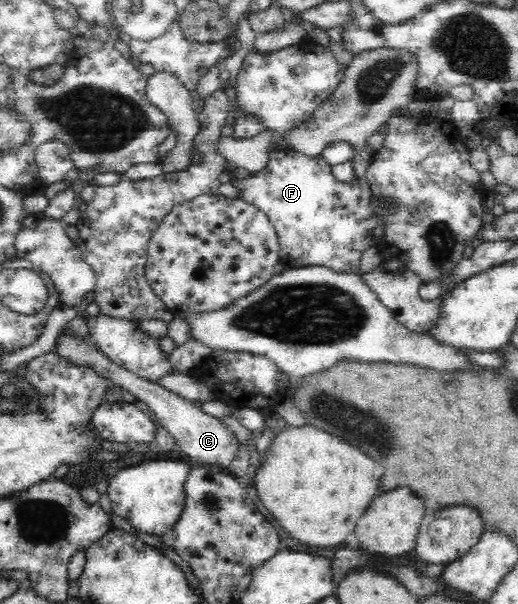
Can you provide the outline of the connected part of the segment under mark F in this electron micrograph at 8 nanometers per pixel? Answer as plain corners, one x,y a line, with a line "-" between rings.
276,150
270,154
268,164
261,171
231,183
240,191
240,199
262,210
273,223
279,239
280,268
326,266
334,271
358,274
363,251
369,247
383,252
386,250
386,217
393,215
396,203
388,195
374,194
365,177
348,176
343,183
338,181
322,154
309,158
294,150

